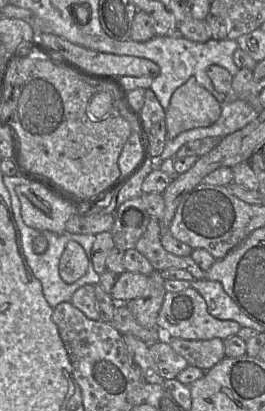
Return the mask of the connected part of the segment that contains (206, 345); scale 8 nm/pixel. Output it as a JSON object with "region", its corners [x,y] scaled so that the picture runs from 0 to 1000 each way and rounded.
{"region":[[[826,822],[789,827],[630,825],[653,852],[694,869],[713,888],[766,903],[796,898],[853,869],[842,827]]]}

